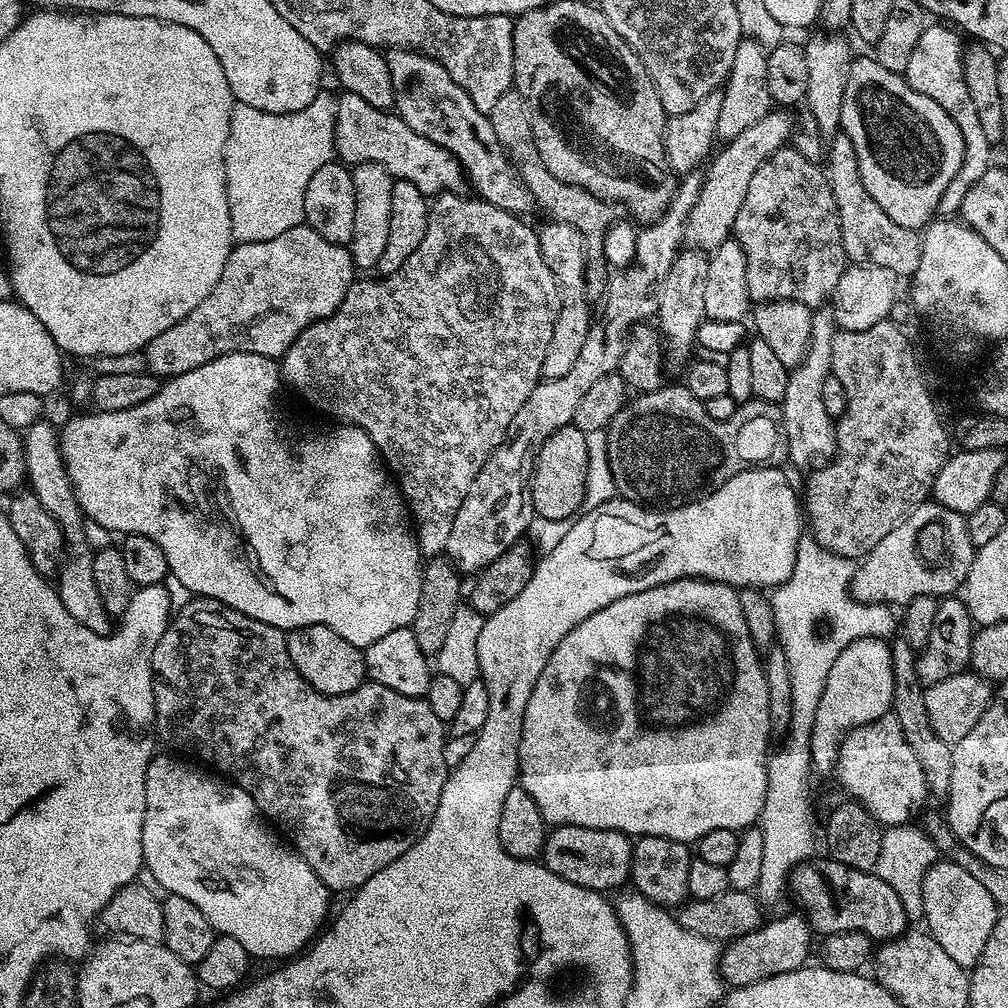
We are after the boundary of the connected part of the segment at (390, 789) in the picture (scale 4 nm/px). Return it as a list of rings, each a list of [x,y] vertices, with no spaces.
[[[193,598],[187,604],[179,605],[161,641],[152,650],[154,677],[152,689],[154,690],[156,730],[163,743],[165,740],[170,747],[177,748],[172,750],[177,753],[185,752],[185,754],[180,753],[185,757],[193,756],[193,758],[188,757],[193,761],[201,760],[201,762],[196,761],[201,765],[209,764],[204,766],[215,770],[221,777],[227,778],[242,790],[246,790],[246,794],[254,798],[265,821],[271,822],[283,833],[287,843],[291,844],[302,858],[306,858],[314,874],[322,878],[322,882],[328,889],[333,893],[348,894],[363,886],[371,876],[378,874],[378,870],[390,866],[390,862],[406,854],[406,850],[410,850],[410,846],[414,846],[414,842],[418,842],[418,838],[422,838],[422,834],[430,826],[438,810],[438,802],[442,798],[442,790],[445,782],[448,781],[450,771],[444,757],[446,724],[438,719],[433,710],[430,710],[424,698],[398,694],[398,690],[390,690],[390,686],[365,682],[358,686],[358,690],[350,694],[322,695],[318,690],[314,690],[314,686],[310,686],[310,682],[306,682],[306,678],[302,678],[302,674],[298,674],[298,670],[294,670],[294,662],[290,662],[290,654],[286,650],[287,641],[285,629],[275,628],[266,622],[258,622],[217,600]]]

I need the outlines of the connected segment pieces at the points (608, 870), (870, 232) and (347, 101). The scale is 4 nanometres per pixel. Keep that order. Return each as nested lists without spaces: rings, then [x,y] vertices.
[[[558,824],[545,835],[542,863],[545,868],[558,874],[558,878],[574,882],[574,886],[612,894],[615,888],[623,889],[629,883],[632,875],[632,845],[633,841],[618,830]]]
[[[837,132],[827,145],[826,175],[838,206],[845,257],[853,264],[868,263],[870,266],[886,267],[899,278],[912,277],[918,270],[921,237],[918,235],[917,229],[898,226],[898,222],[894,222],[894,218],[890,218],[890,214],[886,214],[886,210],[882,210],[882,206],[878,206],[878,202],[874,202],[874,198],[870,198],[858,168],[858,154],[854,152],[854,142],[850,142],[850,138],[844,132]]]
[[[344,92],[341,97],[336,100],[334,138],[335,155],[345,165],[380,164],[393,178],[414,182],[429,198],[441,192],[459,193],[463,189],[460,187],[465,187],[466,177],[460,163],[442,146],[430,142],[430,138],[422,138],[422,134],[410,130],[395,111],[370,106],[366,98],[353,92]]]

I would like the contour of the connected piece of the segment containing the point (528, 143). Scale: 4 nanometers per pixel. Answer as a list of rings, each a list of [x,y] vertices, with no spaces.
[[[510,90],[498,98],[494,110],[488,113],[488,121],[494,126],[494,134],[498,134],[498,142],[502,142],[504,152],[520,175],[520,181],[528,190],[531,203],[540,208],[548,218],[558,222],[566,222],[574,226],[584,235],[584,251],[586,253],[586,267],[584,278],[586,288],[596,294],[603,293],[606,283],[606,261],[604,259],[604,234],[608,227],[616,223],[618,219],[617,209],[607,200],[600,200],[594,194],[590,194],[585,188],[579,188],[573,184],[562,182],[562,178],[554,178],[550,170],[546,170],[546,162],[542,162],[542,154],[538,154],[538,146],[534,142],[534,130],[532,129],[532,115],[528,99],[521,92]]]

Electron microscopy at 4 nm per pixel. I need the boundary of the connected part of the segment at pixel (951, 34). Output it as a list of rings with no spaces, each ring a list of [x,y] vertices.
[[[932,23],[922,30],[922,38],[918,38],[918,43],[914,45],[914,50],[910,53],[910,62],[906,62],[906,70],[902,75],[911,88],[918,90],[918,94],[934,98],[934,102],[938,102],[938,106],[942,106],[942,110],[946,110],[946,114],[950,114],[950,118],[954,118],[954,122],[962,130],[964,139],[962,166],[958,174],[954,174],[954,182],[946,186],[946,191],[942,193],[942,198],[936,207],[941,217],[952,218],[959,213],[970,186],[974,186],[974,182],[978,182],[978,178],[982,178],[982,174],[986,174],[986,170],[993,163],[994,146],[986,138],[982,125],[978,123],[978,110],[974,110],[974,101],[970,98],[970,90],[966,88],[964,77],[966,44],[965,41],[960,41],[961,33],[947,23]]]

